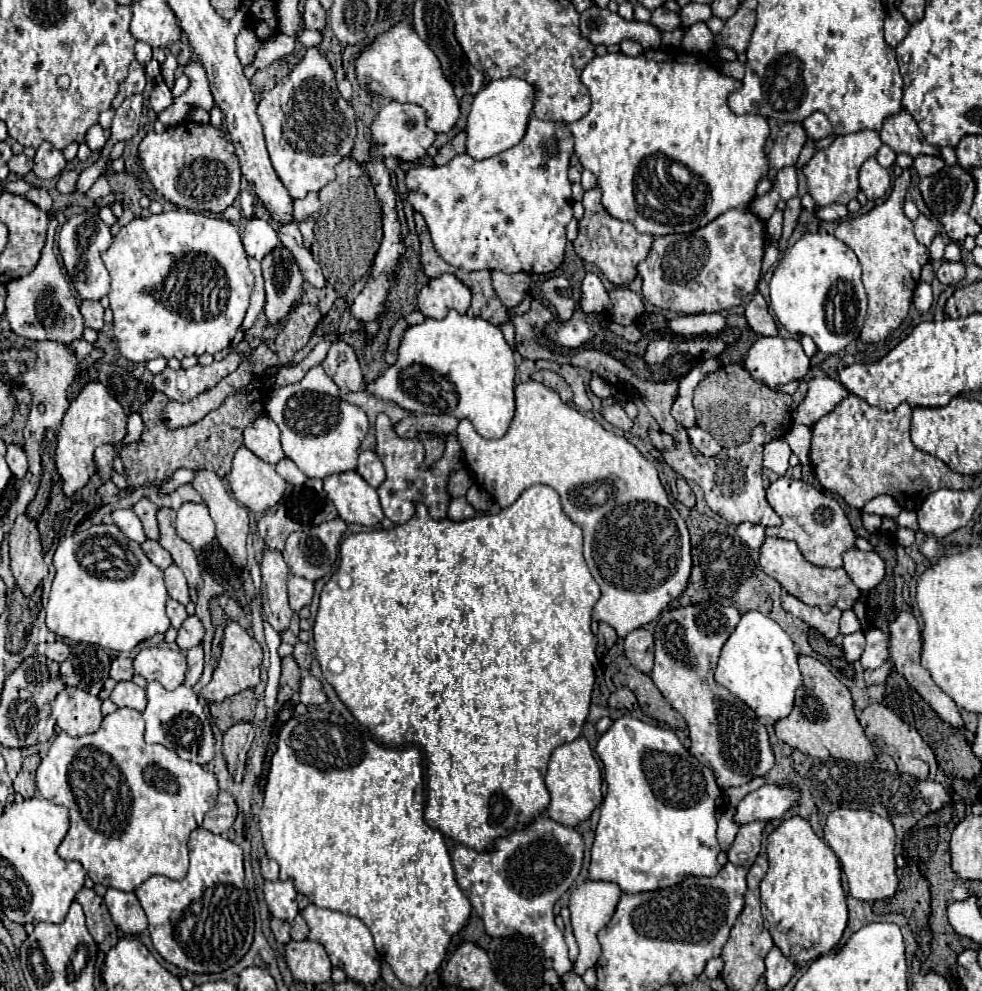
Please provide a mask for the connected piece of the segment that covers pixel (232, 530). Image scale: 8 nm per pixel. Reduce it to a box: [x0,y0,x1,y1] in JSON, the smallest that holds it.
[191,469,249,567]

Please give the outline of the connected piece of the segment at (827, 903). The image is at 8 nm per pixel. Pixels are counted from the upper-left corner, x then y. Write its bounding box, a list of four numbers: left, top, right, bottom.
[761,817,847,967]

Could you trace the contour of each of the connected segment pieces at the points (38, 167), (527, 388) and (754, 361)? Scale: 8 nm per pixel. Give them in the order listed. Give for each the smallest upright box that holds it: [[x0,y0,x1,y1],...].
[[33,141,67,179],[457,381,691,639],[745,337,809,387]]

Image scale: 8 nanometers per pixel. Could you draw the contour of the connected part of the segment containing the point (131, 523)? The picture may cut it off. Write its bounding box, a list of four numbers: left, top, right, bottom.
[111,509,147,543]

